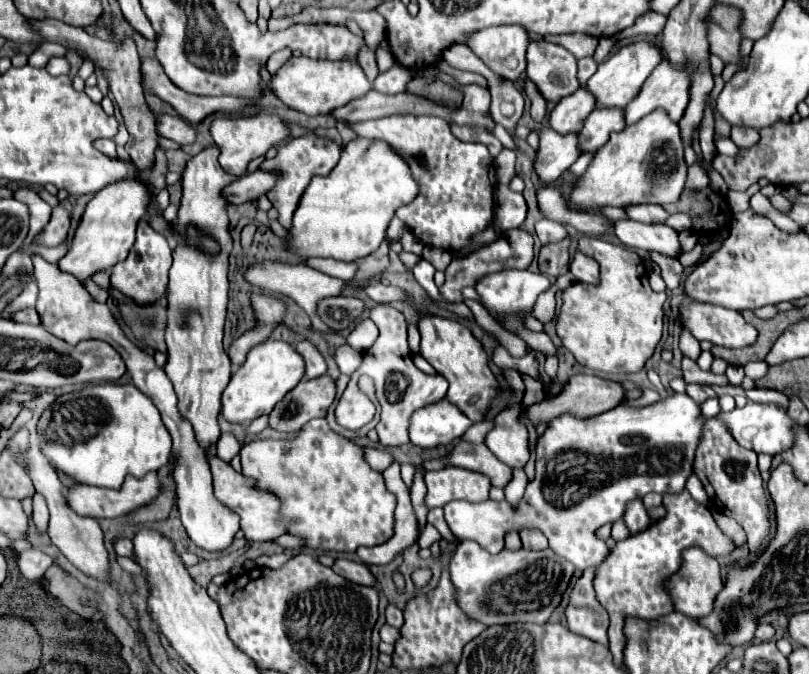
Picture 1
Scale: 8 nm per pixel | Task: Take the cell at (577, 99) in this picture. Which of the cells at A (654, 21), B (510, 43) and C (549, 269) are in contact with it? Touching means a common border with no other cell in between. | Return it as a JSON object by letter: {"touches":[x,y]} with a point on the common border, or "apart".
{"A":"apart","B":"apart","C":"apart"}

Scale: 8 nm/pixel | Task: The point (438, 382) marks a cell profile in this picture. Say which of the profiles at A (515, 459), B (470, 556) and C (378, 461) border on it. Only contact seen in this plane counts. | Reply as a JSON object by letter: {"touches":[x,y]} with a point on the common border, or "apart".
{"A":"apart","B":"apart","C":{"touches":[384,447]}}

